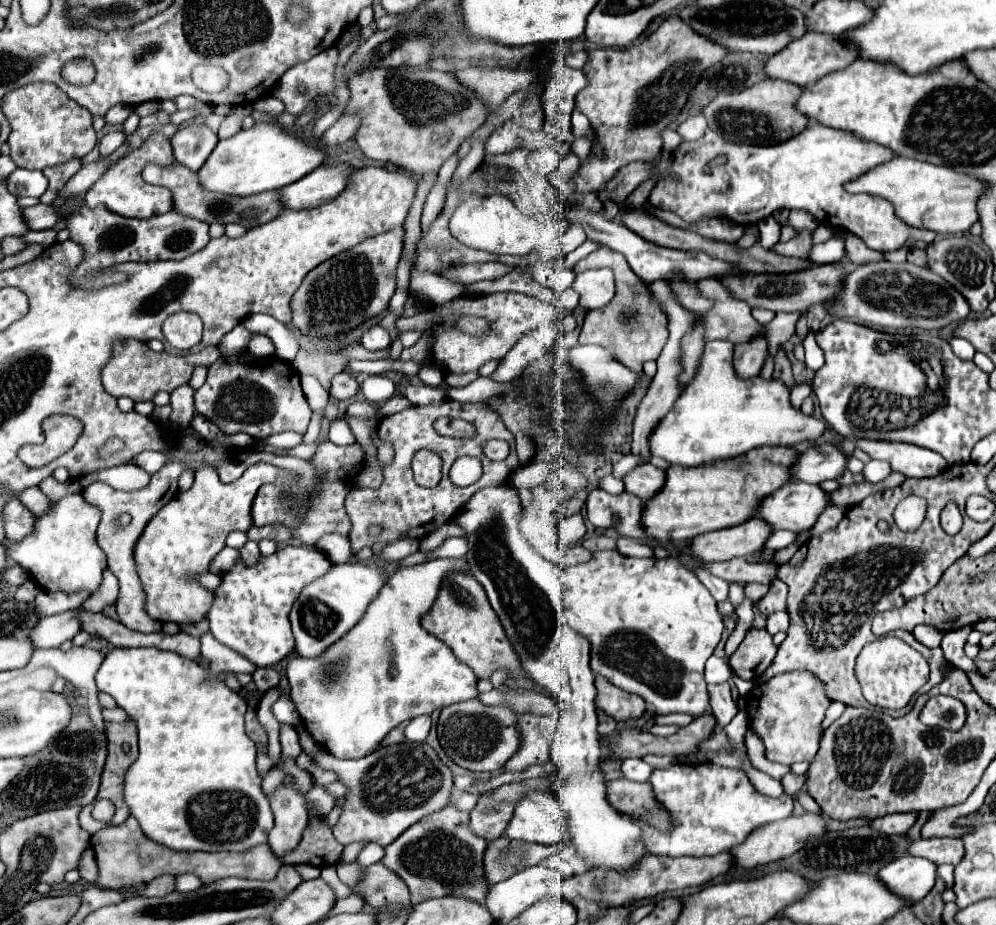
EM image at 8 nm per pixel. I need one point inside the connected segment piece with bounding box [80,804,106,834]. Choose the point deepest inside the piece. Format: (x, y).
(87, 822)

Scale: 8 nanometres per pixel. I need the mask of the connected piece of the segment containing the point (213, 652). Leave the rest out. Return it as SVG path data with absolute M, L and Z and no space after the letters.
M206 632L200 638L200 642L202 642L202 656L210 662L208 672L212 674L212 677L216 677L222 672L252 674L257 668L252 662L248 662L244 656L236 654L234 650L226 648L224 644L220 644L210 632Z

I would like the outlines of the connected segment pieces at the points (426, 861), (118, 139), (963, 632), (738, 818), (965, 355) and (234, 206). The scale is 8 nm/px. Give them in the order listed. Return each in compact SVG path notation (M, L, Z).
M448 804L402 832L402 836L384 848L384 858L380 862L406 882L412 904L442 896L466 896L484 904L490 888L482 874L484 850L486 840L470 832L470 814L458 810L456 804Z
M108 132L98 144L98 146L104 146L102 156L110 156L114 150L118 150L124 144L124 140L126 140L126 134L122 134L122 132Z
M962 626L960 630L952 630L946 632L942 638L942 652L946 652L946 660L954 662L958 668L962 668L964 672L978 672L974 660L970 660L964 654L964 644L968 640L968 634L972 632L972 626Z
M712 762L674 764L666 770L654 770L650 784L654 796L662 800L662 808L670 808L674 828L670 828L670 832L658 832L658 828L646 828L642 820L630 814L622 816L642 828L642 844L646 844L654 856L716 856L740 844L756 826L790 816L794 808L792 798L786 794L780 798L760 794L744 770Z
M952 338L950 340L950 346L952 346L952 352L960 358L960 360L972 360L974 356L974 348L970 342L962 340L962 338Z
M148 164L144 168L142 176L144 176L144 180L150 180L152 184L164 186L164 188L168 188L172 192L174 210L178 214L202 220L206 224L212 224L212 222L220 222L220 224L238 222L238 224L242 224L246 228L254 228L254 226L260 226L260 224L266 224L266 222L274 220L284 210L284 208L278 206L278 192L262 192L258 196L238 198L238 196L224 196L224 194L214 194L214 192L208 192L208 190L202 190L200 184L198 184L196 172L188 170L182 164L174 164L172 170L164 170L160 166Z

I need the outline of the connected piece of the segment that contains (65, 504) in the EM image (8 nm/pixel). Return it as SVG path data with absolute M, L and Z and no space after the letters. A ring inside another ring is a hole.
M82 494L64 496L50 514L36 518L34 534L14 542L4 540L8 556L16 560L26 572L48 592L88 592L94 594L102 582L102 570L106 568L106 554L96 542L96 530L102 512L84 500Z

